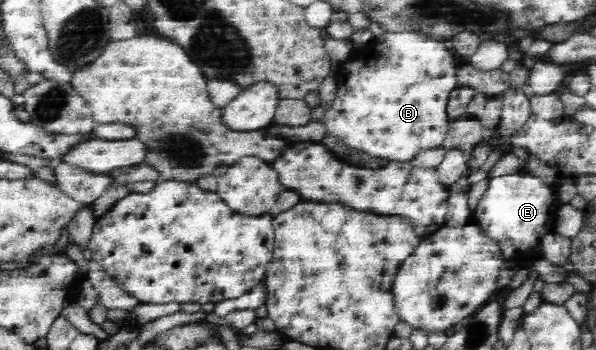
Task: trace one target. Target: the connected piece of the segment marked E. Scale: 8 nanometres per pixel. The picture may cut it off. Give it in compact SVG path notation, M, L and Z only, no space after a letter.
M512 172L490 179L476 209L472 222L490 241L496 243L504 263L512 263L521 270L530 270L541 258L539 247L545 235L556 233L557 211L564 205L556 185L544 183L530 172Z

